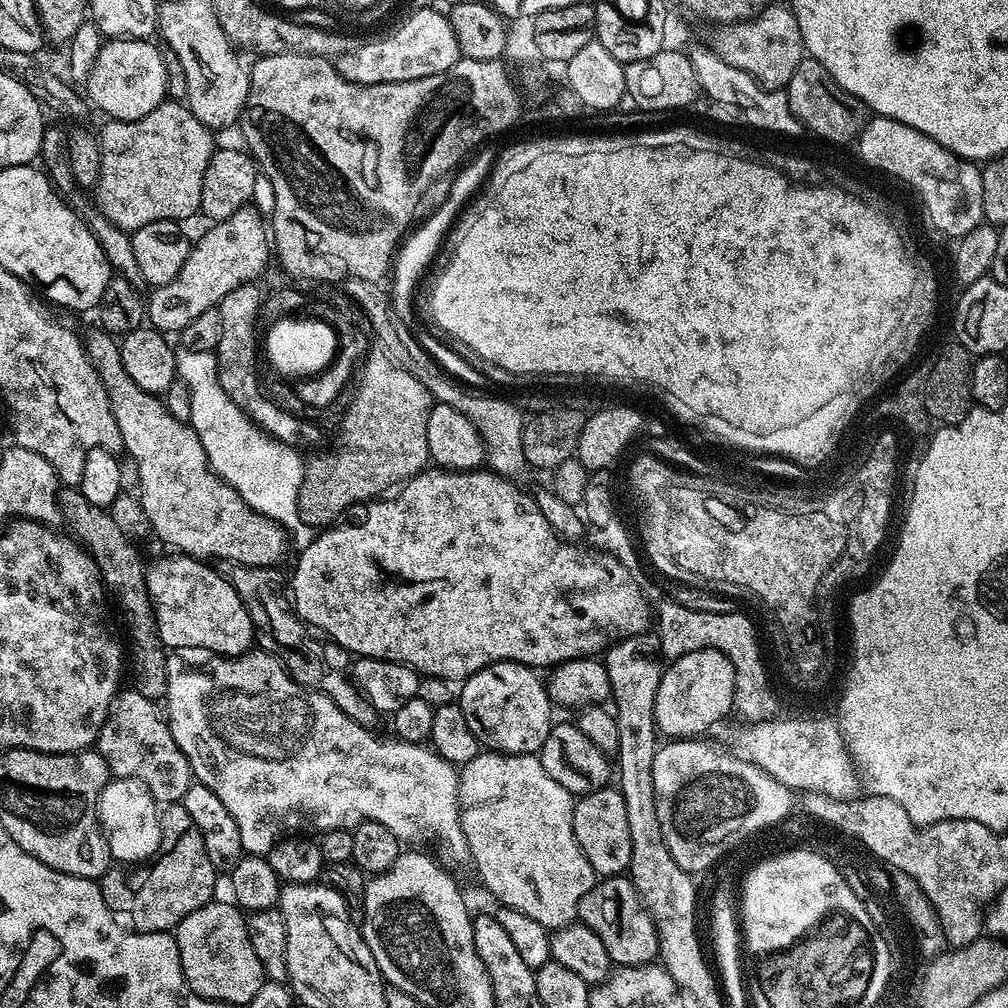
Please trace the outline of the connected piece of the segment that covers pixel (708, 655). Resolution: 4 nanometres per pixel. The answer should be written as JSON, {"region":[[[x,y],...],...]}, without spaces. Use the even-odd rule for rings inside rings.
{"region":[[[713,648],[694,650],[671,661],[660,673],[656,695],[656,727],[668,738],[700,738],[724,715],[733,711],[736,703],[734,666],[726,654]]]}

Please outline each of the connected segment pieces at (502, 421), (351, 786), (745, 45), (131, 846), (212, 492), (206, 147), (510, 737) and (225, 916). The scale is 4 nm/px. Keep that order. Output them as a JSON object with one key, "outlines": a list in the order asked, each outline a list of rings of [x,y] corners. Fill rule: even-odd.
{"outlines":[[[[424,376],[422,386],[426,386],[435,403],[450,407],[456,404],[454,410],[470,421],[484,443],[484,459],[491,471],[505,478],[516,478],[523,468],[525,470],[526,461],[519,438],[520,431],[524,429],[524,415],[516,404],[514,406],[500,396],[483,396],[485,393],[480,390],[463,390],[455,380],[444,384],[440,376]]],[[[249,650],[243,656],[213,655],[205,660],[208,660],[205,664],[196,665],[176,659],[169,663],[166,719],[169,730],[174,734],[174,742],[178,742],[182,754],[186,754],[190,762],[193,777],[210,790],[214,790],[222,806],[230,810],[230,818],[238,822],[238,834],[242,834],[242,846],[247,855],[264,856],[285,833],[292,834],[297,830],[308,830],[304,828],[313,828],[316,834],[323,834],[335,828],[351,830],[364,820],[382,822],[382,826],[386,826],[386,830],[393,832],[402,842],[416,840],[419,836],[437,836],[440,840],[449,840],[450,843],[458,844],[458,846],[464,844],[464,835],[460,829],[460,799],[458,798],[460,777],[453,764],[436,755],[431,747],[424,744],[407,744],[405,740],[395,738],[379,740],[378,737],[372,736],[376,734],[362,727],[358,722],[354,722],[346,714],[342,714],[340,707],[323,692],[305,691],[293,677],[288,675],[283,664],[269,652]]],[[[761,8],[751,18],[739,22],[728,22],[724,28],[724,48],[722,55],[730,66],[738,66],[746,74],[769,90],[783,89],[789,82],[798,62],[805,59],[804,40],[800,37],[798,24],[792,8]]],[[[111,779],[100,792],[97,816],[117,863],[143,863],[155,855],[161,840],[161,815],[156,800],[146,786],[134,779]]],[[[95,330],[83,341],[84,351],[88,354],[88,361],[94,366],[94,370],[98,374],[98,378],[102,382],[102,386],[106,390],[108,395],[108,401],[110,402],[110,410],[114,414],[114,422],[118,422],[118,430],[120,431],[120,437],[124,443],[123,451],[136,463],[136,480],[138,485],[140,484],[140,492],[138,491],[138,499],[142,510],[144,511],[144,519],[147,527],[152,527],[152,532],[161,540],[164,544],[169,544],[169,549],[175,550],[177,553],[185,556],[195,556],[198,560],[205,562],[212,562],[216,560],[229,560],[229,565],[239,566],[245,564],[246,566],[262,566],[263,568],[271,568],[279,565],[280,559],[284,556],[284,539],[286,539],[286,533],[280,525],[275,524],[270,518],[266,518],[262,514],[258,514],[253,510],[248,503],[244,501],[234,489],[226,483],[226,481],[214,471],[211,464],[208,462],[208,455],[206,450],[202,446],[202,442],[198,438],[198,434],[193,430],[191,423],[184,423],[179,421],[178,418],[174,418],[174,415],[170,414],[167,410],[165,401],[161,399],[155,392],[147,392],[142,390],[142,386],[138,386],[138,382],[134,382],[134,378],[130,378],[130,374],[126,374],[126,366],[122,366],[122,354],[120,353],[120,345],[117,337],[103,331]]],[[[165,102],[158,105],[154,110],[150,110],[148,114],[137,120],[114,120],[109,119],[108,125],[101,132],[98,132],[98,143],[100,145],[100,171],[96,174],[96,183],[94,191],[96,191],[96,204],[99,215],[106,217],[117,228],[124,229],[125,232],[131,234],[137,228],[146,226],[150,222],[158,222],[159,220],[175,220],[184,222],[187,216],[192,216],[195,212],[201,211],[200,194],[204,185],[204,170],[209,162],[209,158],[214,151],[214,143],[212,144],[213,133],[202,122],[198,122],[198,118],[194,118],[194,114],[188,109],[187,103],[184,102]]],[[[503,660],[497,664],[488,664],[468,677],[459,685],[460,697],[458,703],[462,714],[466,714],[466,723],[474,730],[474,738],[485,749],[494,752],[505,752],[507,756],[530,756],[539,753],[546,742],[546,734],[550,734],[554,723],[554,705],[548,698],[546,684],[540,680],[535,671],[526,664],[516,664],[512,660]]],[[[216,903],[194,910],[174,930],[184,981],[203,1000],[217,1000],[222,1006],[247,1006],[266,983],[264,967],[254,954],[254,946],[250,946],[245,913],[235,903]]]]}

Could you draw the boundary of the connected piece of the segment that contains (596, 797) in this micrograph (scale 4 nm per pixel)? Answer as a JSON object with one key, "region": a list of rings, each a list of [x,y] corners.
{"region":[[[619,787],[599,788],[575,801],[572,809],[572,829],[586,862],[596,871],[597,877],[622,876],[630,866],[630,825],[626,819],[626,802]]]}

